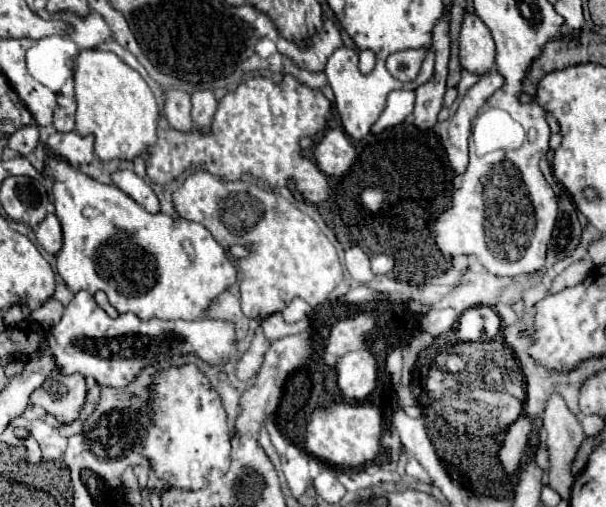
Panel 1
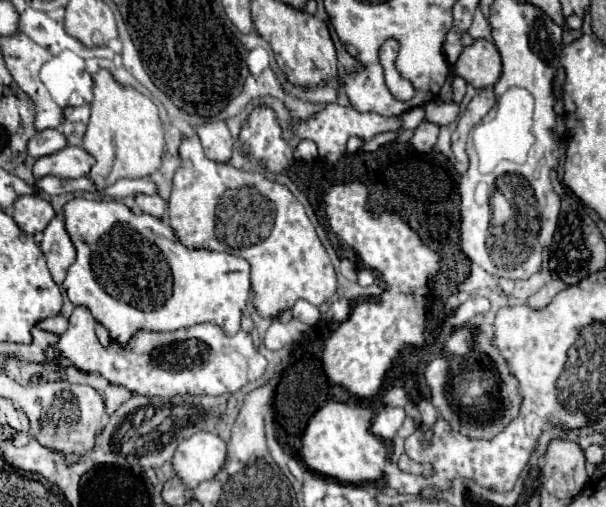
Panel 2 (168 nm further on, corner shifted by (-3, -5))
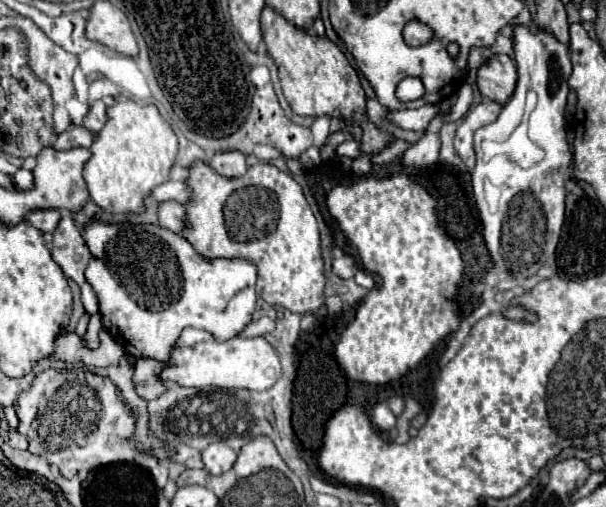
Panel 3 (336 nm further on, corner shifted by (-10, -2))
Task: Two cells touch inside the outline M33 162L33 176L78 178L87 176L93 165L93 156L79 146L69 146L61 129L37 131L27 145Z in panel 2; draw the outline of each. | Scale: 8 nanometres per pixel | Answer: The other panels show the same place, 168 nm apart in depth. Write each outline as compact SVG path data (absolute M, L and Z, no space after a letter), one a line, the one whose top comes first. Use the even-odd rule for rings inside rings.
M47 129L37 131L27 145L28 155L30 160L41 158L41 156L48 156L54 152L67 146L64 133L61 129Z
M64 146L64 148L41 156L33 162L33 176L40 179L44 176L59 176L63 178L78 178L87 176L93 165L93 156L79 146Z

